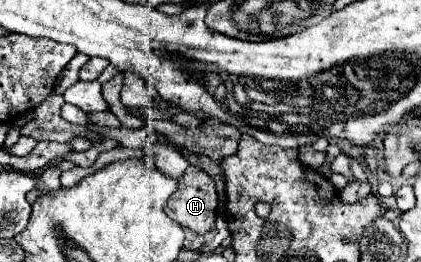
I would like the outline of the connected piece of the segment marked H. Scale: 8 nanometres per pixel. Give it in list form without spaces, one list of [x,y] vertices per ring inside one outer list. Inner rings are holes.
[[[188,165],[184,177],[178,181],[178,191],[170,197],[166,215],[186,229],[206,235],[214,229],[218,195],[212,177],[196,165]]]

